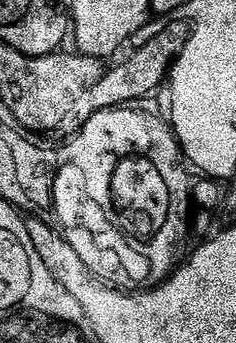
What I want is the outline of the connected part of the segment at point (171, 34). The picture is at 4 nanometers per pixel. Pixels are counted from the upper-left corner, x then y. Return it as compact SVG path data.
M172 18L169 19L166 26L165 24L158 30L156 36L150 40L141 43L136 49L138 49L126 62L122 62L119 66L114 66L105 71L99 82L97 82L93 88L92 93L89 95L88 102L91 102L91 107L99 110L115 110L118 106L129 107L130 102L138 102L142 98L150 95L156 91L160 84L165 83L167 76L169 75L169 68L172 67L178 54L186 46L188 39L190 39L193 25L185 18Z

